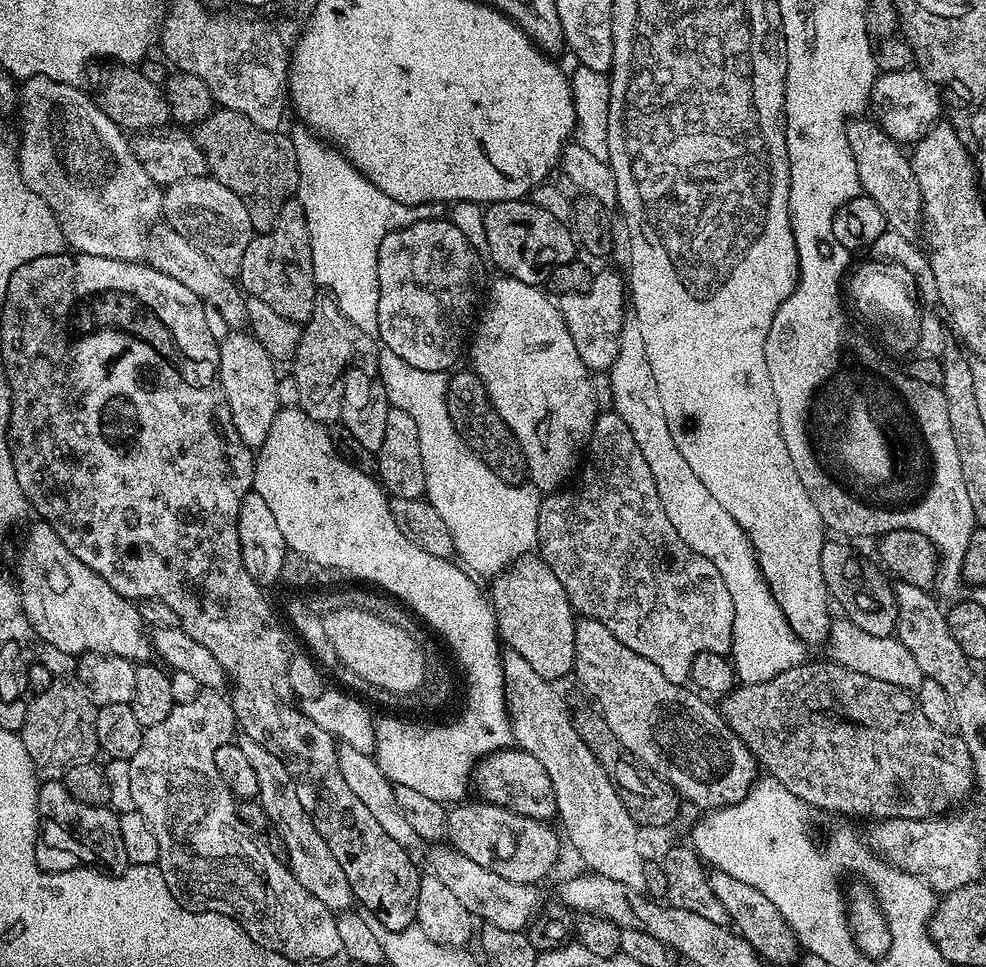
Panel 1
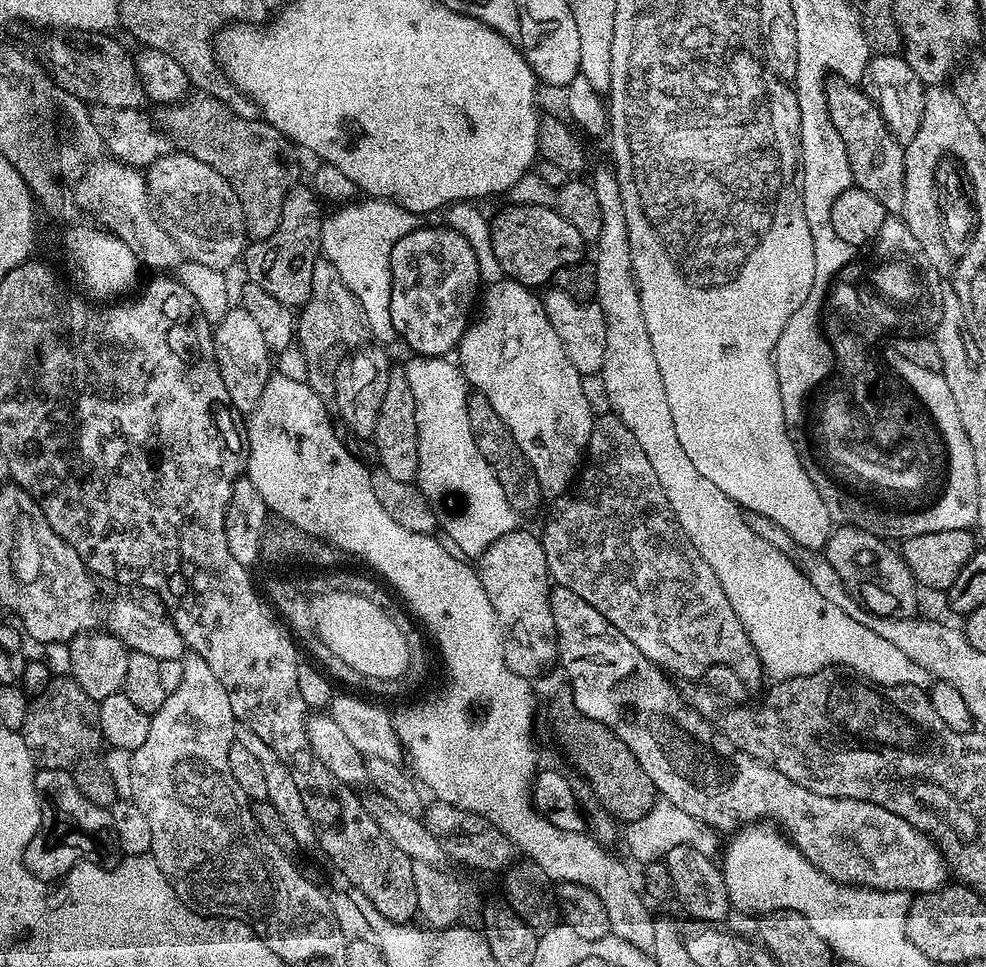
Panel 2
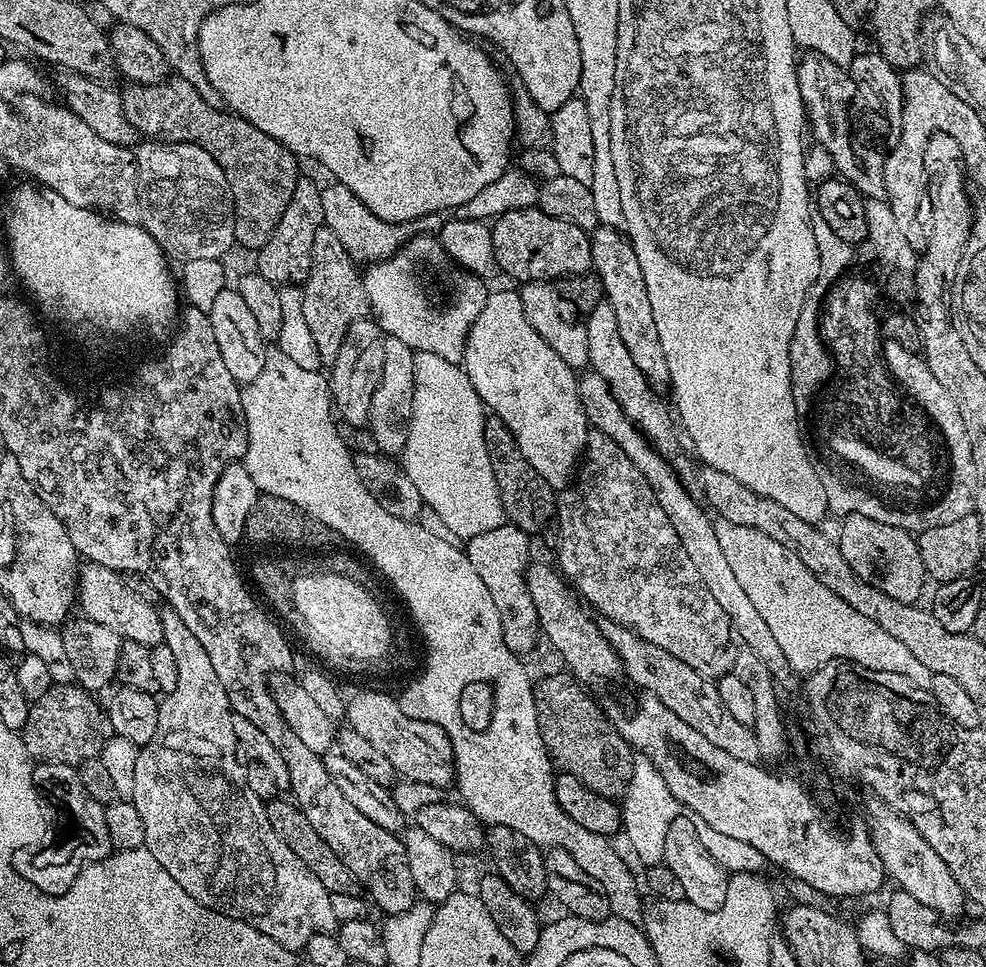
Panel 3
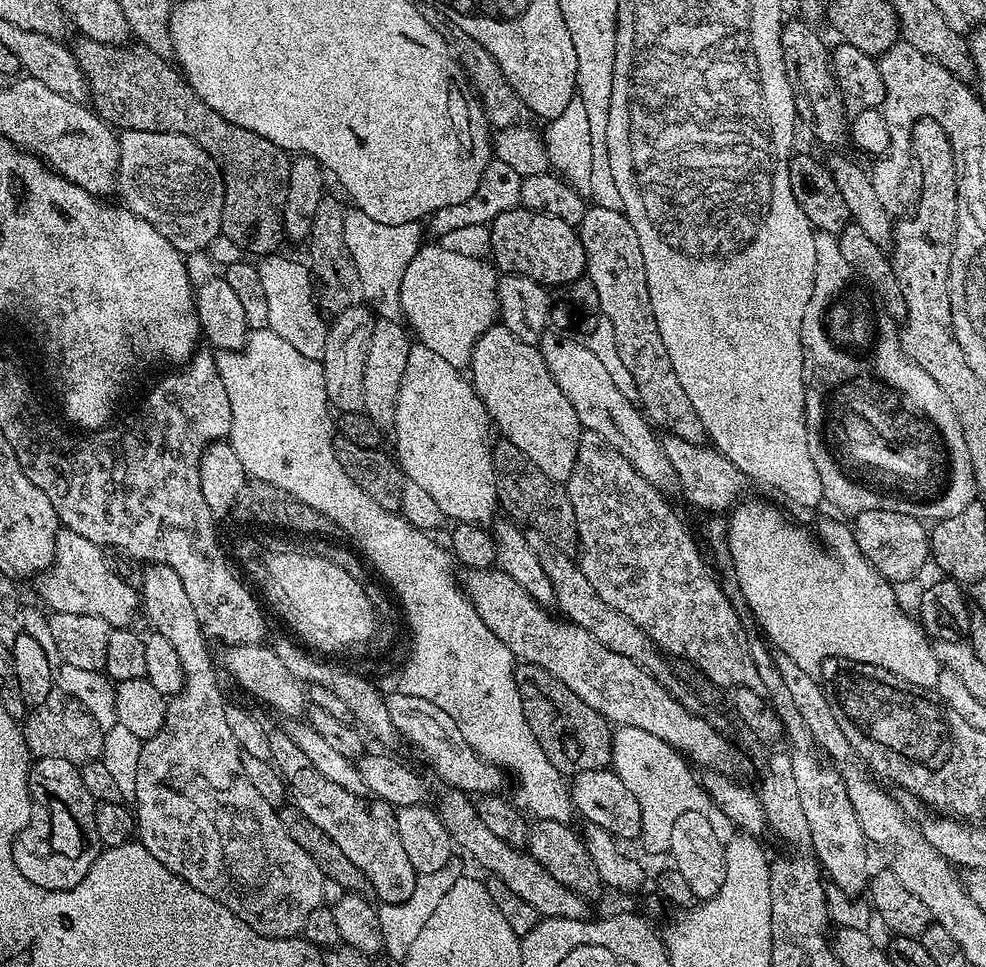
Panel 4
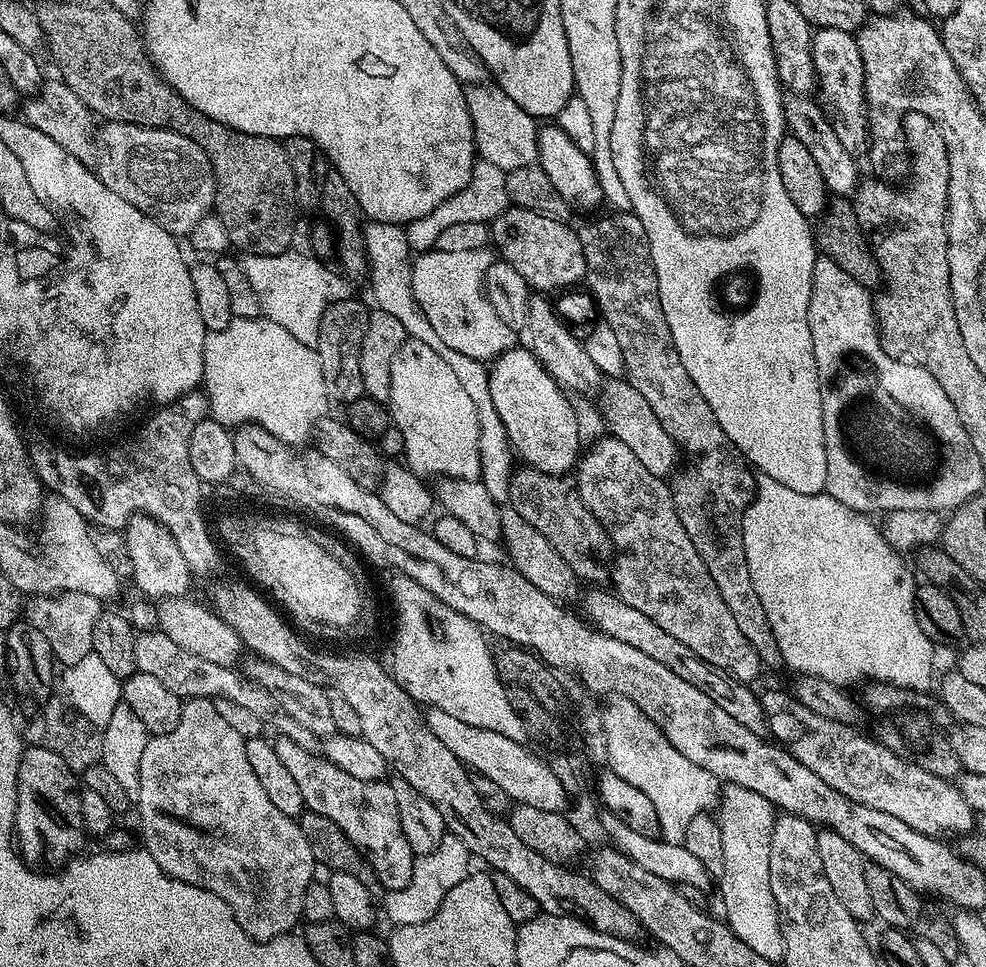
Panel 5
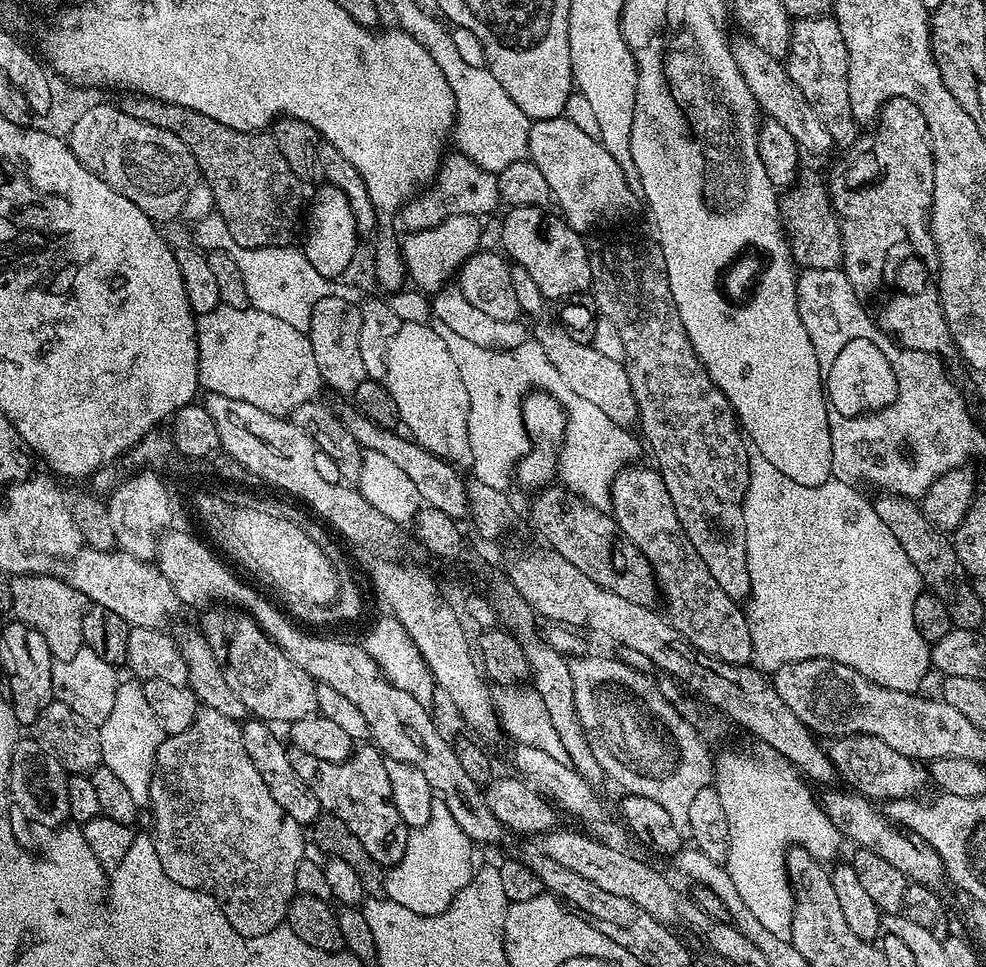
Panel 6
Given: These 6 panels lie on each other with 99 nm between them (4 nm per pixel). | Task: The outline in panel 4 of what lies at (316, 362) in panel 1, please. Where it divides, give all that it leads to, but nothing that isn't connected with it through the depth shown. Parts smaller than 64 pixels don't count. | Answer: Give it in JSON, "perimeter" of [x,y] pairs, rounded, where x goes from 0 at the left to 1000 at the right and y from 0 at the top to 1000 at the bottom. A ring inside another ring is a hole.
{"perimeter":[[[330,201],[327,209],[323,209],[323,217],[318,220],[318,230],[310,249],[314,280],[323,291],[323,313],[333,325],[351,321],[369,309],[363,279],[360,278],[359,268],[351,254],[348,233],[350,220],[350,213],[345,212],[337,201]]]}

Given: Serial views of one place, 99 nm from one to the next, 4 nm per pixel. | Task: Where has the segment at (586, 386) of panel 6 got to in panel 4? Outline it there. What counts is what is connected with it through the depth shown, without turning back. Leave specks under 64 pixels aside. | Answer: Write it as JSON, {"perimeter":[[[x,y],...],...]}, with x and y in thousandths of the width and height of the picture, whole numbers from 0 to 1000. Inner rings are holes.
{"perimeter":[[[673,449],[668,454],[680,482],[684,482],[686,499],[691,506],[694,504],[700,520],[716,525],[722,532],[734,532],[756,516],[755,508],[761,504],[759,492],[753,490],[753,486],[748,486],[748,482],[744,482],[744,478],[737,476],[731,467],[715,458],[702,459],[691,451]]]}

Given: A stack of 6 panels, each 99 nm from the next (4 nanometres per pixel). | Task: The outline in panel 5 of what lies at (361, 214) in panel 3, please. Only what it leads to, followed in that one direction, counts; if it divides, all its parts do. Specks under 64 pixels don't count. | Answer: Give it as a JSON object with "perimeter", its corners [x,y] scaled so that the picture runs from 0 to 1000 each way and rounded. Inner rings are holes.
{"perimeter":[[[374,229],[368,237],[374,275],[373,293],[375,292],[380,317],[403,329],[404,333],[408,334],[411,346],[415,351],[430,354],[446,369],[450,364],[459,364],[459,361],[451,358],[447,347],[441,344],[441,340],[433,332],[432,325],[429,324],[424,310],[419,306],[419,268],[410,236],[404,232]]]}

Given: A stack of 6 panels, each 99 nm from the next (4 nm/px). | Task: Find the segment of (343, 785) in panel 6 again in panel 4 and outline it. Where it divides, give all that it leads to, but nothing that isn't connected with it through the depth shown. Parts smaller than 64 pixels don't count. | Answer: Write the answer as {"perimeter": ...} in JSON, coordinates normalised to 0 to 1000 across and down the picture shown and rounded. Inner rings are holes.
{"perimeter":[[[287,752],[272,753],[272,766],[274,767],[275,789],[279,790],[281,798],[288,804],[291,818],[294,820],[295,830],[323,858],[335,862],[340,873],[347,878],[347,883],[375,908],[375,916],[379,916],[382,932],[396,935],[412,932],[420,921],[423,902],[416,896],[416,887],[412,887],[412,879],[408,879],[408,867],[404,867],[402,842],[396,831],[380,825],[370,825],[355,821],[355,817],[347,817],[340,809],[327,805],[323,796],[302,776],[298,763],[288,758]]]}

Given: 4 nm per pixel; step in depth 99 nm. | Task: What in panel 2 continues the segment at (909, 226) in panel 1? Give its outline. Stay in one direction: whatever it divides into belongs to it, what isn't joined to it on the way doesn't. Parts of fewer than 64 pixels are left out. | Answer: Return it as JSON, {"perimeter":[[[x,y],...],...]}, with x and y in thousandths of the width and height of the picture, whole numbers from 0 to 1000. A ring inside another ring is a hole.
{"perimeter":[[[854,81],[841,82],[836,89],[836,101],[842,126],[858,153],[865,191],[878,196],[878,201],[886,201],[895,209],[898,220],[912,221],[917,204],[917,153],[897,131],[895,118],[884,102],[867,86]]]}

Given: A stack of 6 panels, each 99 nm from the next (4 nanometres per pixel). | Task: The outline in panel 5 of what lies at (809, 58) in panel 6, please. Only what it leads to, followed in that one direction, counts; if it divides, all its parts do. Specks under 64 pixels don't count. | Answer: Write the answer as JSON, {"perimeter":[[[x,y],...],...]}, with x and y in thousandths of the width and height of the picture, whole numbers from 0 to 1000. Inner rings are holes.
{"perimeter":[[[827,30],[824,59],[830,84],[830,103],[840,125],[846,130],[846,139],[850,139],[854,151],[858,151],[858,159],[867,163],[875,162],[882,153],[882,138],[876,102],[876,65],[867,36],[858,31]]]}

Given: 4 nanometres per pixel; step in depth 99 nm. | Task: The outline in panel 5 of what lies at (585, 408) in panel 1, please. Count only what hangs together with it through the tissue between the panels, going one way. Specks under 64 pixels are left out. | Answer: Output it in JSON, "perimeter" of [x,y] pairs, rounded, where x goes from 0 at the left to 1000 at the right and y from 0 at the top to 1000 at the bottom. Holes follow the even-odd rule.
{"perimeter":[[[530,358],[510,364],[504,372],[498,373],[495,402],[501,424],[505,424],[505,432],[509,432],[516,460],[526,475],[527,472],[531,475],[528,477],[534,483],[572,492],[572,479],[576,472],[580,478],[587,477],[590,456],[586,449],[584,418],[576,415],[577,406],[565,397],[553,381],[548,380],[543,366]]]}

